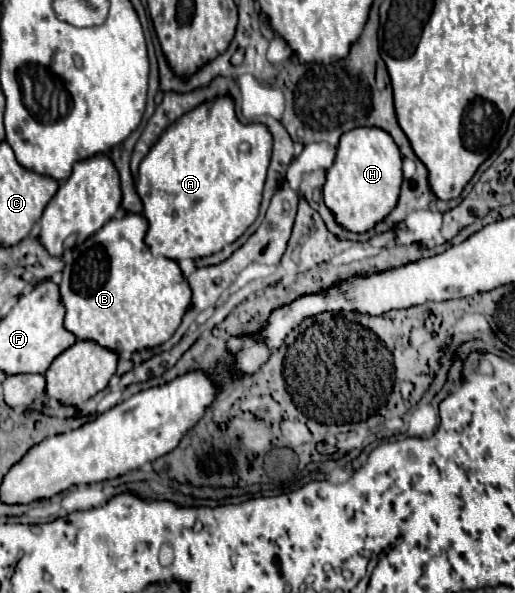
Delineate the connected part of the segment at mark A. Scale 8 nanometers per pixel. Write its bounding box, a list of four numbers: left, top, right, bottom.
[136,94,274,260]

